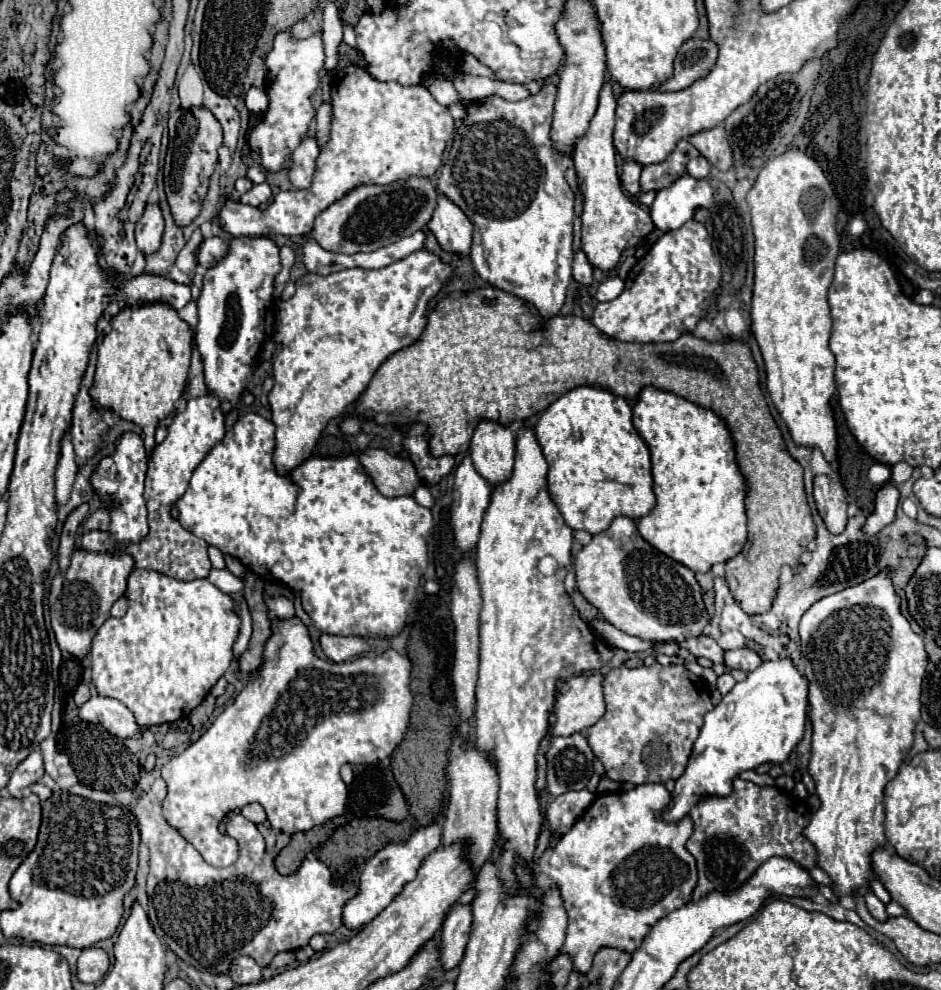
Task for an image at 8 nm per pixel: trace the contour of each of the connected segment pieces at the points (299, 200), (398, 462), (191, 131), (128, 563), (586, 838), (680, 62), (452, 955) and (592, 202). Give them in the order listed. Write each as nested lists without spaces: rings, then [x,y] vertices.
[[[359,66],[337,72],[331,88],[331,138],[321,150],[317,174],[307,190],[279,192],[267,208],[225,202],[217,222],[233,236],[299,236],[313,230],[315,218],[359,184],[391,184],[409,176],[435,176],[443,164],[443,152],[453,136],[453,118],[425,86],[401,86],[379,82]]]
[[[365,450],[359,454],[359,460],[373,478],[377,490],[387,498],[411,496],[421,484],[411,460],[391,456],[385,450]]]
[[[205,108],[177,110],[169,118],[169,148],[165,156],[165,194],[177,226],[189,226],[201,212],[203,200],[207,196],[209,178],[217,164],[217,150],[223,144],[223,130],[217,118]]]
[[[75,548],[69,570],[65,574],[57,574],[49,592],[51,626],[63,652],[75,658],[89,654],[95,632],[109,618],[113,602],[125,594],[131,572],[133,558],[129,554],[83,554],[83,550]]]
[[[641,784],[641,786],[635,786],[633,790],[629,792],[609,792],[609,794],[599,794],[595,798],[595,802],[583,812],[583,816],[573,824],[573,828],[561,836],[561,840],[553,846],[553,848],[547,848],[539,860],[539,866],[537,866],[537,880],[535,880],[535,900],[537,896],[545,894],[545,892],[539,892],[541,890],[549,890],[551,886],[557,886],[559,888],[559,894],[561,894],[561,900],[563,900],[563,906],[565,906],[565,912],[567,912],[567,918],[569,918],[569,926],[567,926],[567,936],[565,936],[565,942],[561,946],[561,954],[567,954],[571,956],[573,960],[573,970],[581,972],[581,974],[587,974],[589,968],[591,968],[591,962],[593,962],[593,956],[595,952],[599,950],[599,946],[615,946],[615,948],[621,948],[621,950],[627,950],[627,952],[635,952],[645,936],[649,934],[649,930],[655,926],[657,920],[661,920],[663,916],[667,916],[669,912],[685,906],[689,900],[691,900],[691,892],[695,888],[695,882],[697,882],[697,874],[695,874],[695,858],[685,850],[685,842],[687,838],[693,834],[693,822],[689,816],[685,816],[683,820],[675,822],[675,824],[665,824],[661,822],[657,816],[659,812],[667,806],[667,802],[671,800],[671,792],[665,788],[665,784]]]
[[[687,40],[673,62],[673,76],[659,84],[661,92],[675,92],[691,86],[697,78],[703,78],[711,66],[715,66],[717,46],[711,40]]]
[[[455,902],[445,916],[443,928],[441,928],[441,938],[443,938],[443,966],[445,970],[455,968],[465,952],[469,932],[473,924],[473,912],[471,904],[459,904]]]
[[[605,82],[599,96],[599,108],[591,120],[591,126],[587,134],[577,142],[573,152],[579,194],[583,196],[581,250],[585,252],[589,264],[603,272],[613,270],[619,264],[623,250],[637,246],[653,230],[649,212],[645,212],[621,188],[613,148],[613,124],[615,124],[615,98],[611,92],[611,84]]]

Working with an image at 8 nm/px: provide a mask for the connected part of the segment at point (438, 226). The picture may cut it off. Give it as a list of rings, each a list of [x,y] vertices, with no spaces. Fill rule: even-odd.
[[[439,194],[435,214],[427,228],[435,234],[439,246],[445,252],[459,254],[459,256],[469,254],[473,226],[469,218],[459,210],[459,206],[455,206],[449,198],[443,198],[443,194]]]

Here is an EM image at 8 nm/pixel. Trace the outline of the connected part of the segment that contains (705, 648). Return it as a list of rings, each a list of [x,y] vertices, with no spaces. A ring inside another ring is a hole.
[[[701,636],[701,638],[691,638],[687,642],[679,644],[681,648],[687,648],[693,656],[705,656],[709,658],[713,664],[723,664],[723,650],[719,648],[719,644],[709,638],[709,636]]]

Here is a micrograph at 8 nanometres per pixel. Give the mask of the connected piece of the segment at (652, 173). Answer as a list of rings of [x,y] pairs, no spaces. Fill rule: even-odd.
[[[679,140],[675,150],[667,156],[667,160],[663,160],[659,164],[643,166],[641,194],[649,192],[649,190],[657,192],[657,190],[663,190],[663,188],[671,186],[671,182],[675,182],[677,178],[681,178],[685,174],[687,162],[695,156],[699,156],[695,146],[691,146],[687,140]]]

